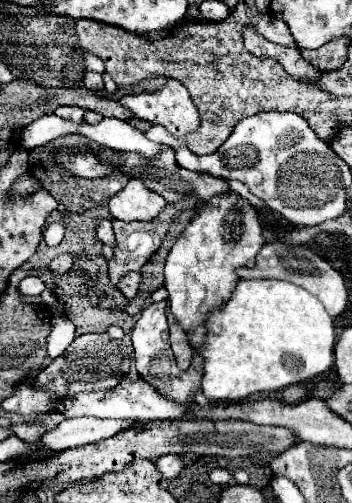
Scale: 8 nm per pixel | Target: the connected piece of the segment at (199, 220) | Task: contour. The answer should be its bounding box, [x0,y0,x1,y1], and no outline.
[164,190,264,350]

